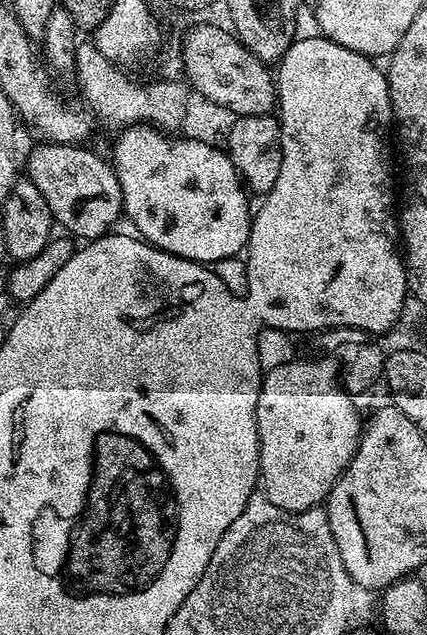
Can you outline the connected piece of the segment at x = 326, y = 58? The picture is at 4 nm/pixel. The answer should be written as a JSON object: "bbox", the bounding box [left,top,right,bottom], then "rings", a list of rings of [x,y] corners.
{"bbox":[244,36,409,336],"rings":[[[316,36],[317,38],[301,38],[298,37],[289,47],[284,56],[279,59],[275,66],[275,106],[279,113],[279,121],[281,123],[281,147],[283,148],[283,164],[279,164],[279,177],[275,179],[275,188],[271,188],[271,192],[264,195],[260,199],[261,207],[256,207],[255,213],[251,218],[251,225],[249,227],[249,244],[247,253],[244,255],[244,262],[246,264],[247,272],[247,292],[244,299],[247,305],[251,308],[254,319],[262,327],[269,327],[271,329],[286,330],[293,336],[298,334],[305,334],[308,330],[317,330],[316,332],[324,332],[333,330],[337,327],[349,326],[351,329],[365,330],[366,333],[372,336],[380,336],[385,334],[397,321],[401,318],[401,309],[405,306],[405,298],[409,294],[409,277],[405,274],[405,260],[402,251],[399,249],[399,218],[395,213],[395,206],[393,210],[393,190],[385,181],[389,178],[389,158],[385,155],[385,133],[390,133],[391,127],[394,125],[393,121],[393,105],[391,104],[391,96],[389,95],[389,79],[386,71],[381,70],[376,66],[374,59],[368,54],[360,54],[351,48],[343,48],[339,44],[335,44],[330,38],[324,36]]]}

